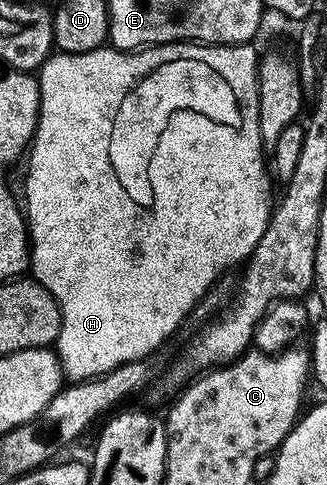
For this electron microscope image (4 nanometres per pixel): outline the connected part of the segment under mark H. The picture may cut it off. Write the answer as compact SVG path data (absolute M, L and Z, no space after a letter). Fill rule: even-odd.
M176 42L173 44L157 44L150 48L140 48L134 52L120 52L119 49L104 46L92 52L60 52L56 51L49 59L37 69L37 79L39 82L39 121L35 126L35 137L29 145L26 153L27 173L23 176L23 196L21 192L21 204L25 209L25 223L29 237L29 272L34 279L38 280L49 294L59 303L59 309L63 315L63 325L59 331L57 341L57 355L59 362L63 366L63 375L68 381L80 382L83 380L93 380L104 376L107 372L112 372L122 364L140 360L146 356L158 353L159 347L174 334L179 328L179 323L186 316L190 317L194 313L196 304L207 295L208 291L215 287L217 281L224 275L226 268L231 268L234 264L242 265L250 257L251 252L257 246L261 234L267 229L267 221L273 211L272 205L267 205L267 199L271 196L271 184L269 179L269 164L263 160L265 145L259 133L259 114L257 104L247 95L254 93L257 88L257 59L255 52L251 49L250 43L246 44L200 44L198 42Z

